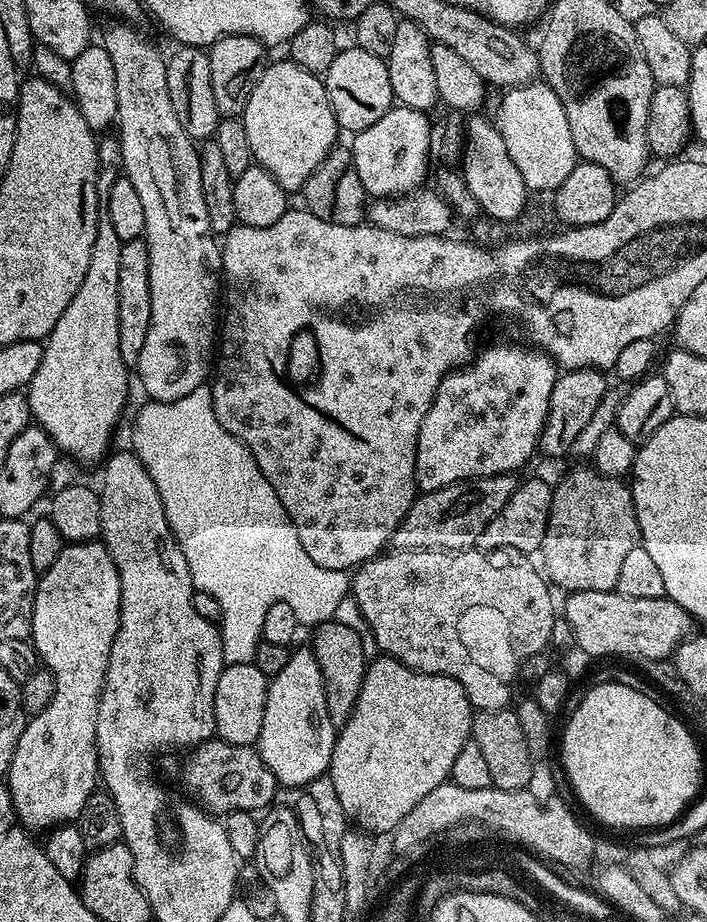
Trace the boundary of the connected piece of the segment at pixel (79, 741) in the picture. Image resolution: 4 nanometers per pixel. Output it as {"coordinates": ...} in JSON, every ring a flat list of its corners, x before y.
{"coordinates":[[89,542,87,544,68,544,58,554,58,559,54,561,54,566,46,570,40,577,36,586,36,597,33,604,33,626,30,643,36,649,39,663,51,672,56,688,49,704,40,713,33,715,25,723,22,734,18,738,18,746,14,750,14,758,10,762,6,773,6,787,12,796,12,808,16,812,16,819,29,830,44,828,51,830,61,824,71,824,79,821,82,810,86,806,86,798,97,791,98,777,100,776,100,753,96,750,96,723,98,722,98,706,100,705,100,692,104,689,104,679,106,670,110,662,110,646,120,629,120,575,114,566,112,556,104,549,103,543]]}

